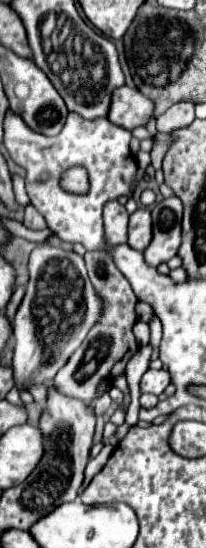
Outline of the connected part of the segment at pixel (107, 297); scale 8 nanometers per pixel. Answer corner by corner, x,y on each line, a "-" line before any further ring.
87,251
85,265
89,271
89,279
95,287
95,293
103,301
103,315
91,327
83,345
69,357
69,361
55,375
53,383
65,395
73,395
81,401
93,401
97,397
99,383
103,383
103,381
113,383
115,377
123,375
127,361
139,349
135,335
133,335
133,325
137,321
137,315
135,315
137,297
135,297
129,281
115,267
113,257
107,251

